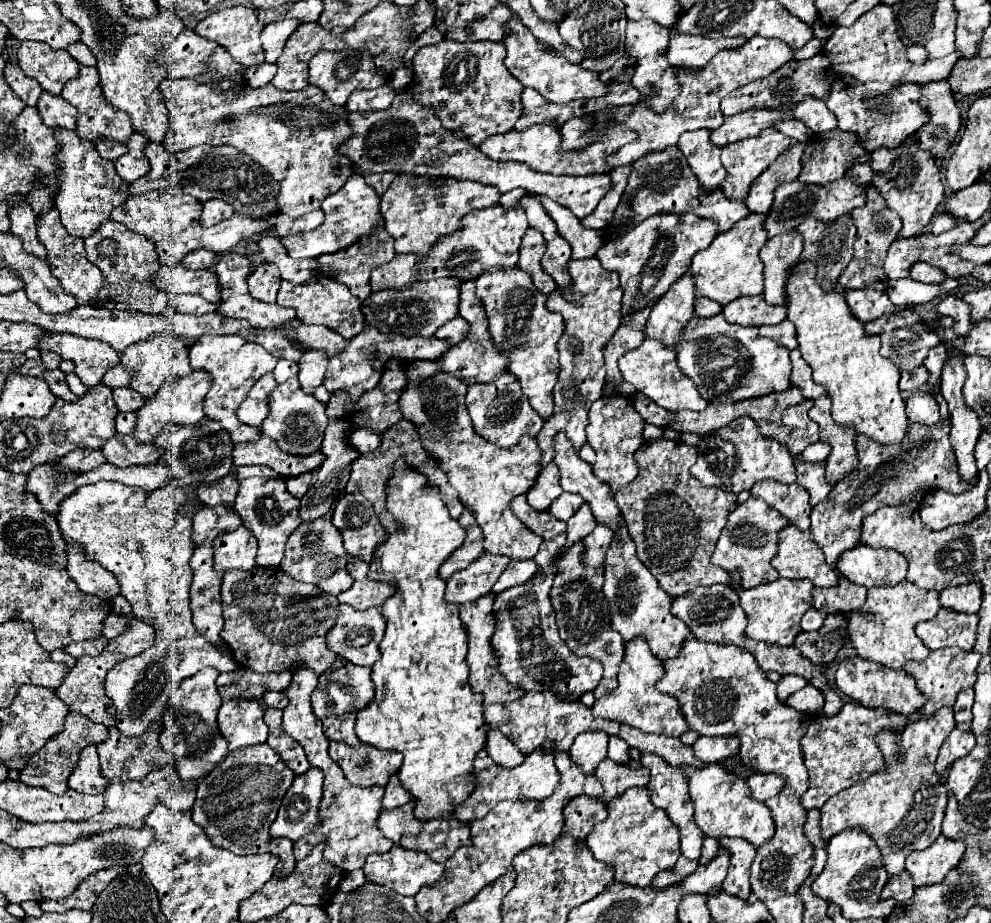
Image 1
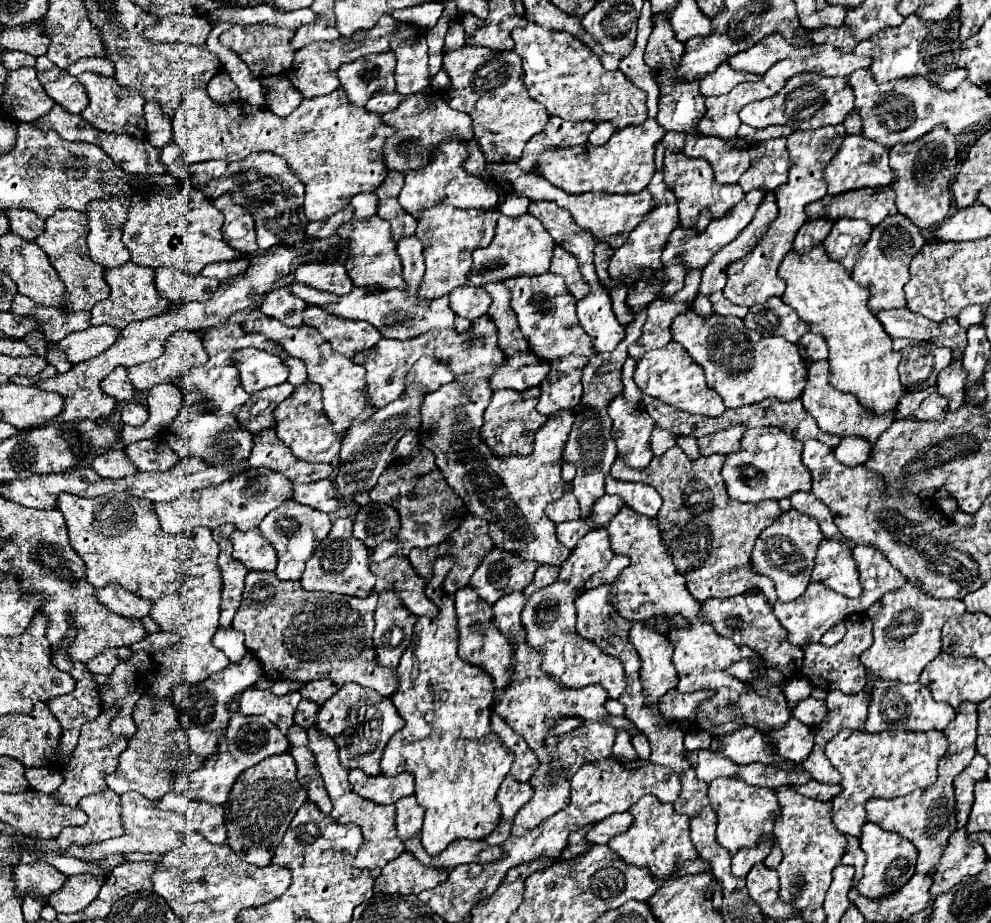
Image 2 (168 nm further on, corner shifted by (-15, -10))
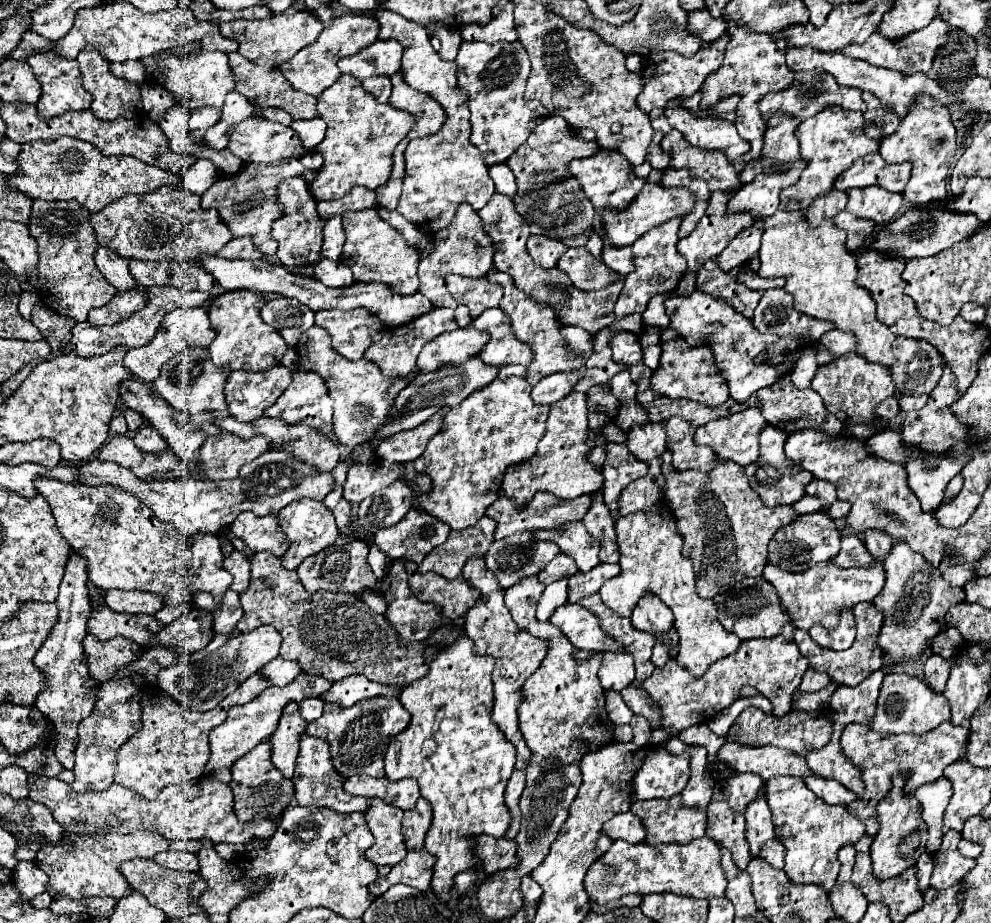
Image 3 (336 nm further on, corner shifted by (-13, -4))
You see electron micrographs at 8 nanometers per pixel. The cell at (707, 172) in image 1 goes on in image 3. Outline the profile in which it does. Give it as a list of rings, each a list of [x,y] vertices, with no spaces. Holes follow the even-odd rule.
[[[682,97],[668,101],[668,105],[664,107],[664,115],[668,123],[678,129],[690,145],[698,149],[722,151],[730,163],[750,151],[750,143],[738,135],[734,123],[712,115],[698,117],[690,109],[686,109],[682,101]]]

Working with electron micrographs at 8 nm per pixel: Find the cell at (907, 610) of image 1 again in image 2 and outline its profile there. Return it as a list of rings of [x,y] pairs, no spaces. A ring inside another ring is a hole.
[[[906,583],[900,591],[892,591],[868,609],[868,617],[874,625],[874,643],[862,653],[860,661],[876,677],[896,679],[902,683],[916,683],[922,669],[942,651],[940,631],[950,617],[966,613],[964,601],[960,599],[934,599],[920,591],[916,583]]]

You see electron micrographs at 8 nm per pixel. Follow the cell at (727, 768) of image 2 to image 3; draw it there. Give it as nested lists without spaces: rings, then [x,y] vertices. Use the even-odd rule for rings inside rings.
[[[724,743],[718,751],[718,761],[732,771],[756,773],[764,781],[774,775],[790,775],[800,779],[812,775],[806,759],[786,749],[752,749],[750,745]]]

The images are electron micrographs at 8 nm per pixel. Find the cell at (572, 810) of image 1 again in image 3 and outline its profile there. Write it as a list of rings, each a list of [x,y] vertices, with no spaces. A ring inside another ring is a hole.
[[[630,811],[618,813],[610,821],[606,821],[602,825],[602,833],[608,835],[610,839],[624,839],[628,843],[642,843],[646,837],[646,829],[642,827],[642,821]]]

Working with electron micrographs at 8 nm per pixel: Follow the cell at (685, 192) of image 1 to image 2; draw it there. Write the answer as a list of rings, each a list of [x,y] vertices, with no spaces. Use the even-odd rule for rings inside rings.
[[[666,151],[664,181],[678,197],[680,223],[684,227],[692,227],[698,221],[698,213],[700,213],[698,209],[710,209],[712,215],[718,219],[726,215],[744,197],[744,191],[740,189],[740,185],[716,183],[712,175],[712,165],[706,163],[706,159],[692,159],[692,157],[686,157],[682,151]]]

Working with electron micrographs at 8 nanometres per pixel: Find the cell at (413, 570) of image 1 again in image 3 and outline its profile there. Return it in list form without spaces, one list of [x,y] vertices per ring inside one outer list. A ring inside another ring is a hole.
[[[460,633],[448,645],[442,645],[442,647],[428,645],[424,649],[424,661],[428,665],[428,673],[422,679],[406,685],[400,693],[400,703],[406,707],[412,719],[402,733],[392,737],[386,749],[384,763],[386,763],[388,779],[414,777],[420,785],[420,795],[432,805],[432,825],[424,837],[424,849],[436,857],[432,891],[442,901],[446,901],[446,897],[450,897],[450,885],[452,885],[454,873],[460,873],[462,869],[478,867],[478,861],[470,851],[470,843],[464,837],[474,837],[482,833],[492,837],[504,837],[506,829],[510,827],[510,813],[502,795],[504,795],[506,781],[514,771],[516,751],[514,751],[514,745],[506,739],[506,735],[490,721],[490,709],[492,709],[492,697],[494,697],[492,693],[494,659],[492,657],[474,655],[470,637],[466,633]]]

